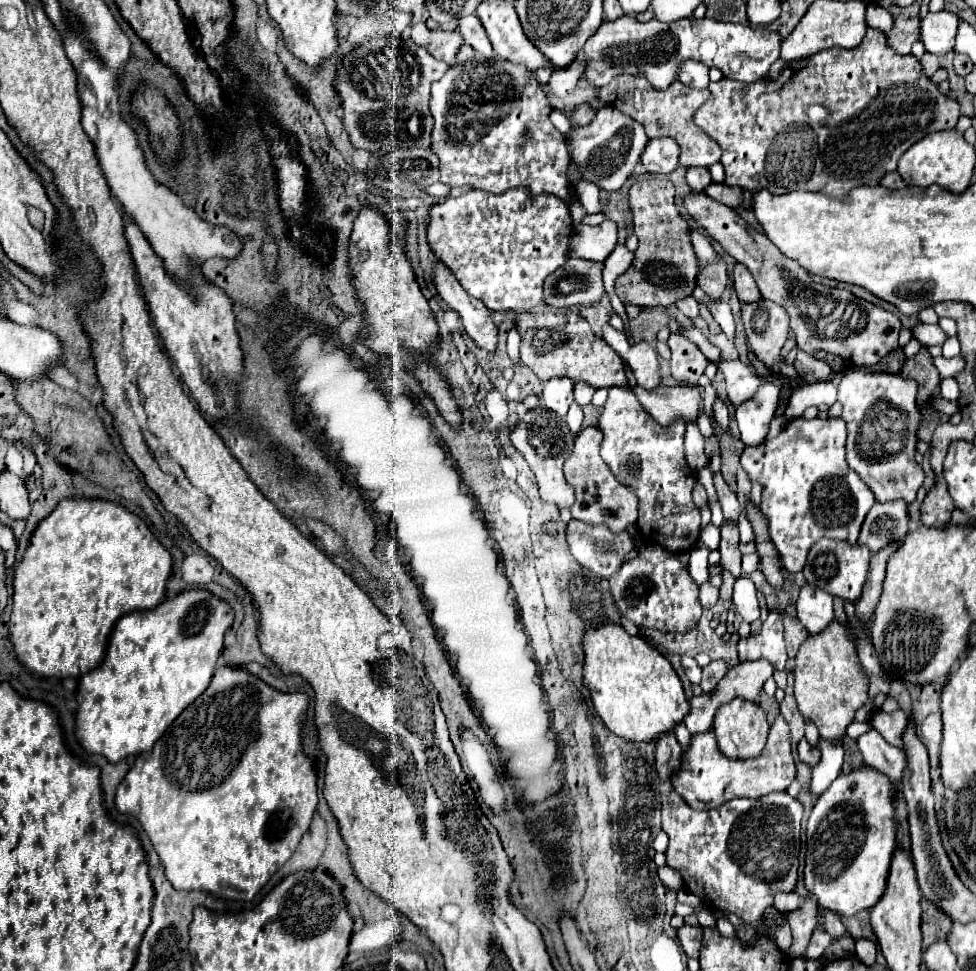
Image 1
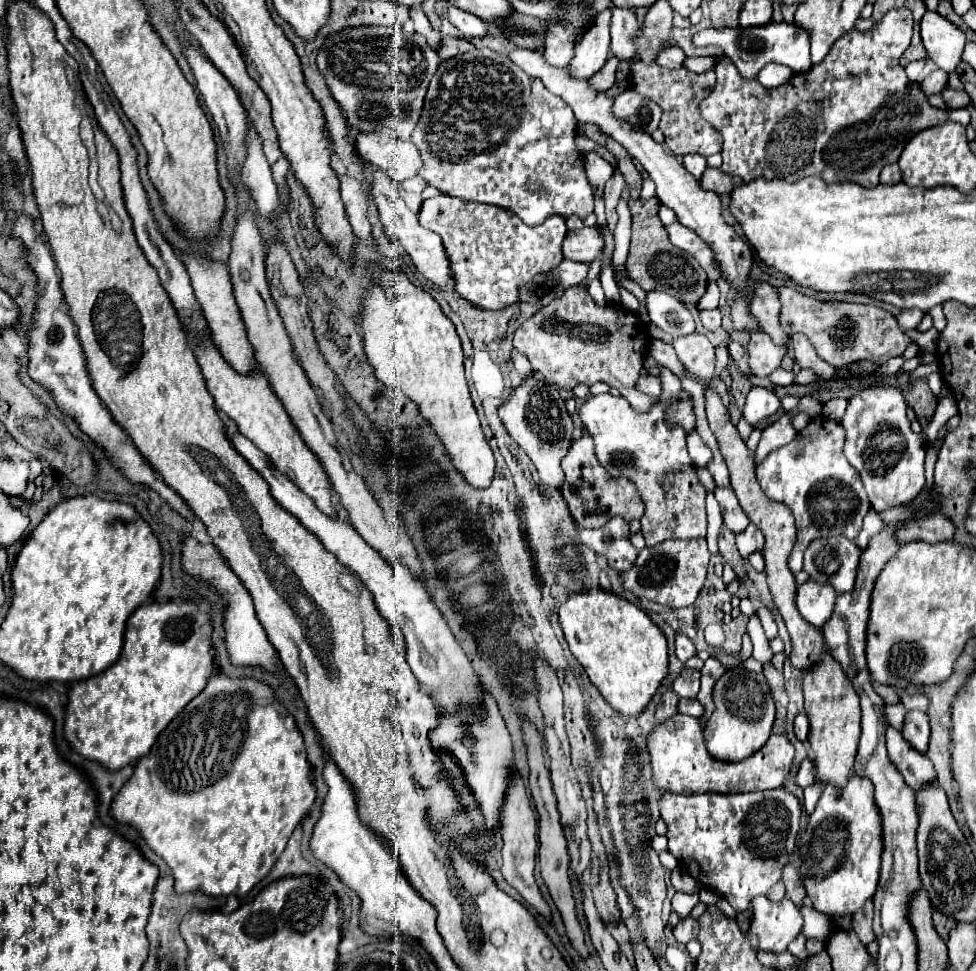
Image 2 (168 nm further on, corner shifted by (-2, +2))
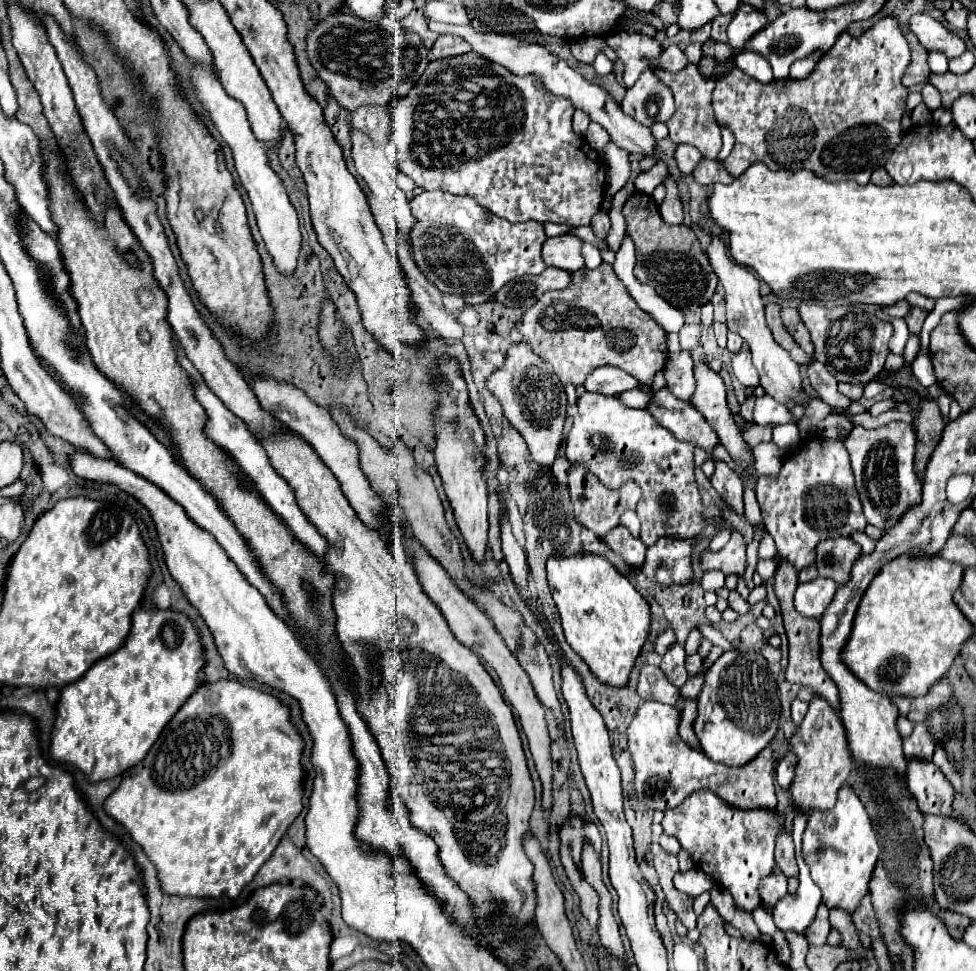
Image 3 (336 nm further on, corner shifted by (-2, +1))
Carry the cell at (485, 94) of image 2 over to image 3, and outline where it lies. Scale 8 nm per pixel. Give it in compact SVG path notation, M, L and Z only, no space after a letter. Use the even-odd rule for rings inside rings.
M466 53L466 55L458 55L458 57L448 57L448 59L436 59L430 61L426 71L422 73L420 81L416 83L416 87L412 87L412 91L408 95L396 95L392 99L392 133L388 137L388 143L384 147L384 151L388 153L388 159L408 177L414 179L414 183L418 187L422 187L424 191L448 191L452 195L468 195L472 199L476 199L478 205L482 205L486 211L490 211L496 217L508 219L512 223L522 223L522 221L538 221L538 223L566 223L566 225L590 225L590 219L600 211L602 207L602 199L604 199L604 161L602 155L598 151L594 151L584 137L576 135L572 129L572 113L574 107L568 99L564 97L556 97L552 95L546 87L542 87L540 79L536 77L516 77L512 75L506 67L496 65L476 53ZM452 67L472 67L472 75L470 79L464 79L462 83L450 83L452 81ZM478 67L490 67L490 85L482 87L482 71L478 71Z

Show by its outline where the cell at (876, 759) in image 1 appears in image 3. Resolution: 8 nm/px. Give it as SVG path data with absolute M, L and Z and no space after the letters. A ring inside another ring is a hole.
M912 761L906 769L908 789L918 801L918 807L924 815L940 815L940 817L956 817L952 809L954 789L944 773L934 763Z

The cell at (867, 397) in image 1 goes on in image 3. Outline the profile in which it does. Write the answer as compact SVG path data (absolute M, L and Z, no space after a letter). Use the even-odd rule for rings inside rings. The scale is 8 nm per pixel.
M890 421L878 429L856 425L844 439L864 515L870 525L882 531L892 529L910 507L922 501L922 485L914 471L914 445L916 433L912 425L904 421Z

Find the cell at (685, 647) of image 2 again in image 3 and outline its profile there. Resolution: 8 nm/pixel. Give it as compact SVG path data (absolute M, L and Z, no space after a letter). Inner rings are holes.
M666 629L666 631L656 639L656 643L654 643L656 653L658 653L658 655L664 655L664 653L670 649L670 645L672 645L674 641L676 641L674 631L672 631L672 629Z

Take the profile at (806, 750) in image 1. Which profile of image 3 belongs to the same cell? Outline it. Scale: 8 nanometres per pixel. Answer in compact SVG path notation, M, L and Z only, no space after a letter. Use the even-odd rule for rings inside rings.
M794 699L792 701L792 721L796 723L796 725L800 725L800 721L804 719L804 715L806 715L806 711L808 711L808 705L806 705L808 701L802 701L802 699Z

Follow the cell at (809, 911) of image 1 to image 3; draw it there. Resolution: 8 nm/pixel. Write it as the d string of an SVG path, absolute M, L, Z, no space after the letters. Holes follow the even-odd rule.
M782 829L776 841L776 865L786 877L798 877L798 865L794 857L794 841L788 831Z

